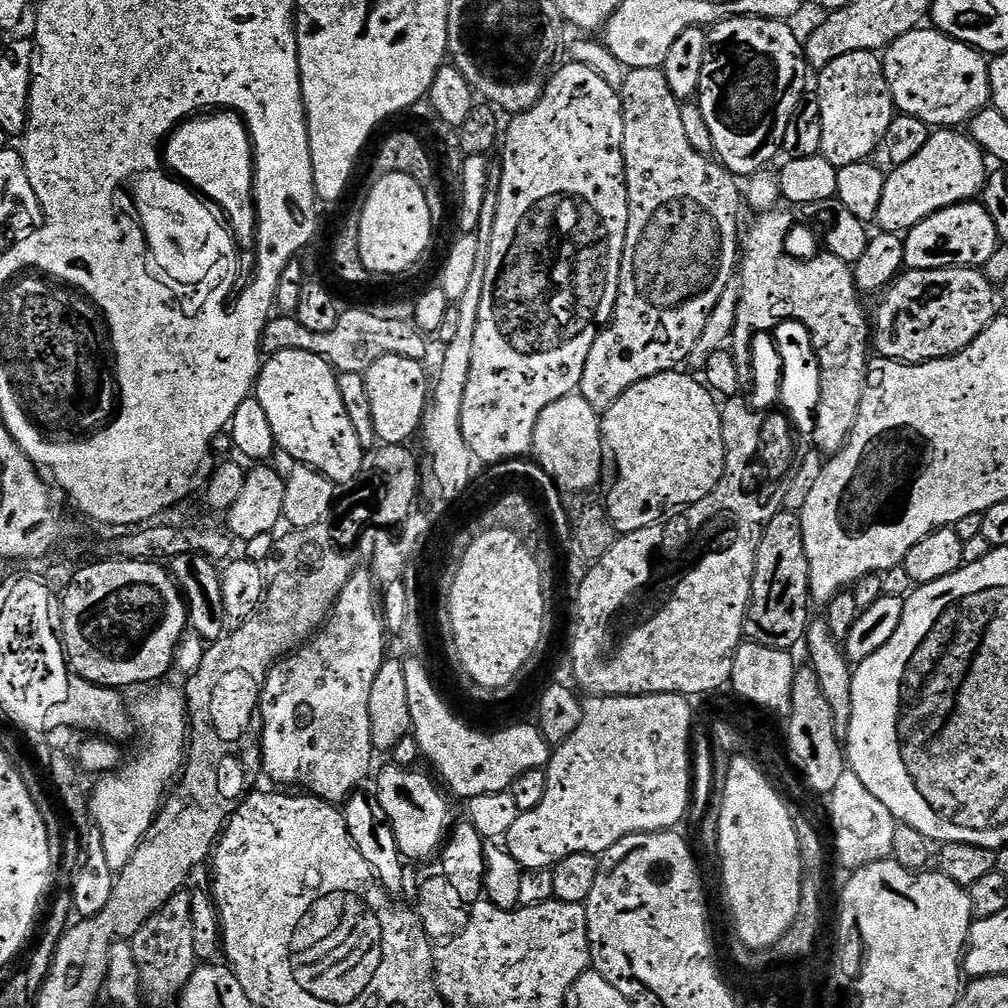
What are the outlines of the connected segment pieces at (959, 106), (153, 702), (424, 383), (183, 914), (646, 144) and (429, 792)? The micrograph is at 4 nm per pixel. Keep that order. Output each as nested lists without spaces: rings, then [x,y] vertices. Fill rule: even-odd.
[[[921,26],[902,34],[894,43],[883,49],[884,73],[892,91],[893,105],[901,113],[913,116],[929,126],[964,126],[977,112],[989,107],[992,98],[989,61],[985,53],[971,48],[966,42],[947,36],[935,26]]]
[[[156,688],[148,692],[136,705],[131,705],[131,721],[135,731],[140,732],[140,753],[136,760],[132,760],[125,766],[124,772],[113,771],[111,774],[104,774],[99,777],[96,789],[90,792],[90,807],[92,819],[101,828],[102,846],[105,847],[106,861],[116,874],[121,872],[131,856],[135,854],[140,840],[151,828],[162,801],[169,791],[170,785],[181,775],[186,763],[186,751],[184,752],[184,739],[188,736],[188,721],[190,715],[188,705],[185,701],[185,693],[176,688]]]
[[[387,355],[364,374],[376,435],[385,445],[407,443],[423,423],[430,398],[430,378],[428,382],[424,366],[405,356]]]
[[[177,894],[170,898],[130,940],[134,958],[138,962],[140,983],[145,989],[160,996],[179,997],[186,982],[196,973],[198,961],[194,954],[192,933],[192,897]]]
[[[633,68],[625,71],[625,86],[622,93],[624,101],[624,180],[628,184],[628,229],[624,243],[624,257],[620,267],[620,293],[616,299],[616,309],[612,319],[601,328],[594,346],[590,346],[590,358],[586,358],[586,366],[582,370],[582,382],[579,395],[590,402],[598,410],[609,408],[614,401],[622,398],[630,386],[642,382],[659,372],[671,372],[689,359],[695,343],[702,336],[711,312],[718,305],[718,300],[725,293],[730,280],[737,275],[738,257],[742,252],[742,231],[740,232],[740,202],[742,206],[742,188],[739,188],[737,177],[733,176],[723,164],[709,158],[705,153],[694,150],[690,146],[690,138],[686,138],[686,126],[682,126],[682,104],[670,90],[670,82],[666,82],[663,68]]]
[[[391,767],[381,770],[380,777],[376,780],[374,795],[386,814],[388,825],[394,830],[400,855],[408,862],[424,860],[432,855],[435,857],[450,832],[448,819],[451,818],[452,812],[448,809],[449,797],[442,791],[441,785],[435,779],[432,781],[426,773],[416,772],[417,770],[412,768]]]

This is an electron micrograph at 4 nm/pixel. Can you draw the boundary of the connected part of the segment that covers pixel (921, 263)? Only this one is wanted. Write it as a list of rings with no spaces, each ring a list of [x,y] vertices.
[[[965,202],[944,208],[928,216],[904,236],[904,268],[918,271],[935,268],[979,269],[994,254],[998,237],[990,214],[986,214],[983,203]]]

